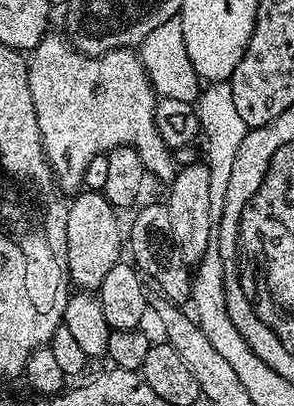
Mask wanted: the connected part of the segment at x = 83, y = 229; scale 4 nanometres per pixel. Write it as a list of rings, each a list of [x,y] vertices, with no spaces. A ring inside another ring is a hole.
[[[79,191],[66,209],[68,234],[68,266],[66,275],[78,290],[97,290],[108,270],[124,256],[124,228],[118,225],[119,213],[106,201],[102,192]],[[75,199],[75,200],[74,200]],[[74,200],[74,201],[73,201]]]

